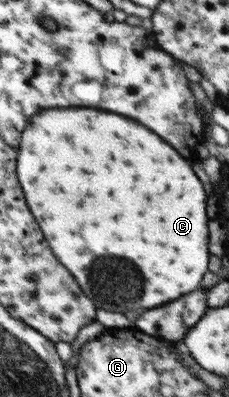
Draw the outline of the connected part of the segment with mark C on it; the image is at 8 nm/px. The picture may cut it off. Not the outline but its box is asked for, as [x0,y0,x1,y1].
[17,108,209,312]

